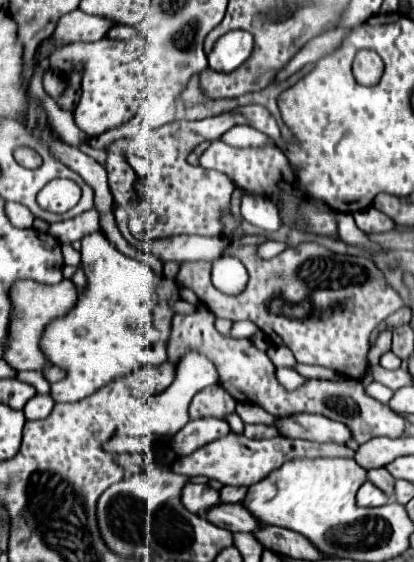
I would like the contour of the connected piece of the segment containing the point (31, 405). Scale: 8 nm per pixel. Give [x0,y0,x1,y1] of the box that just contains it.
[23,393,55,421]

